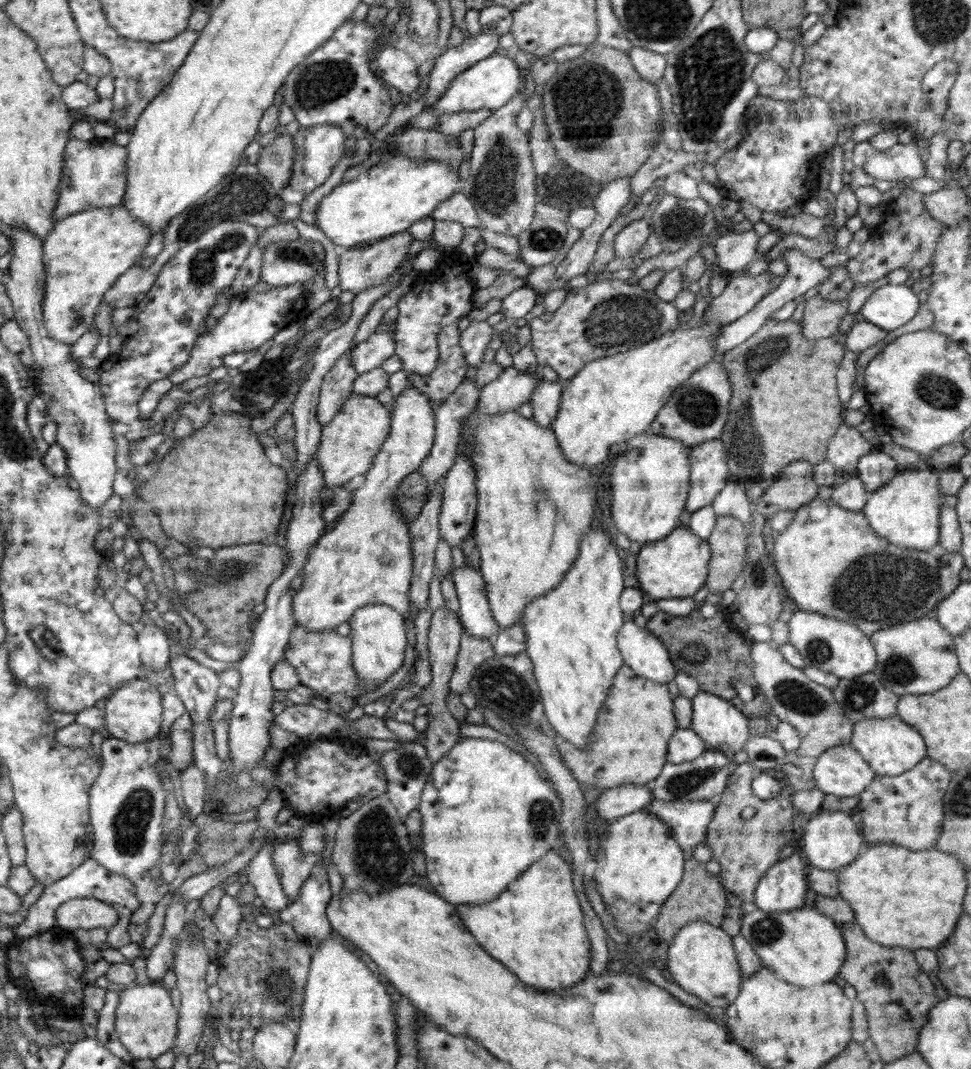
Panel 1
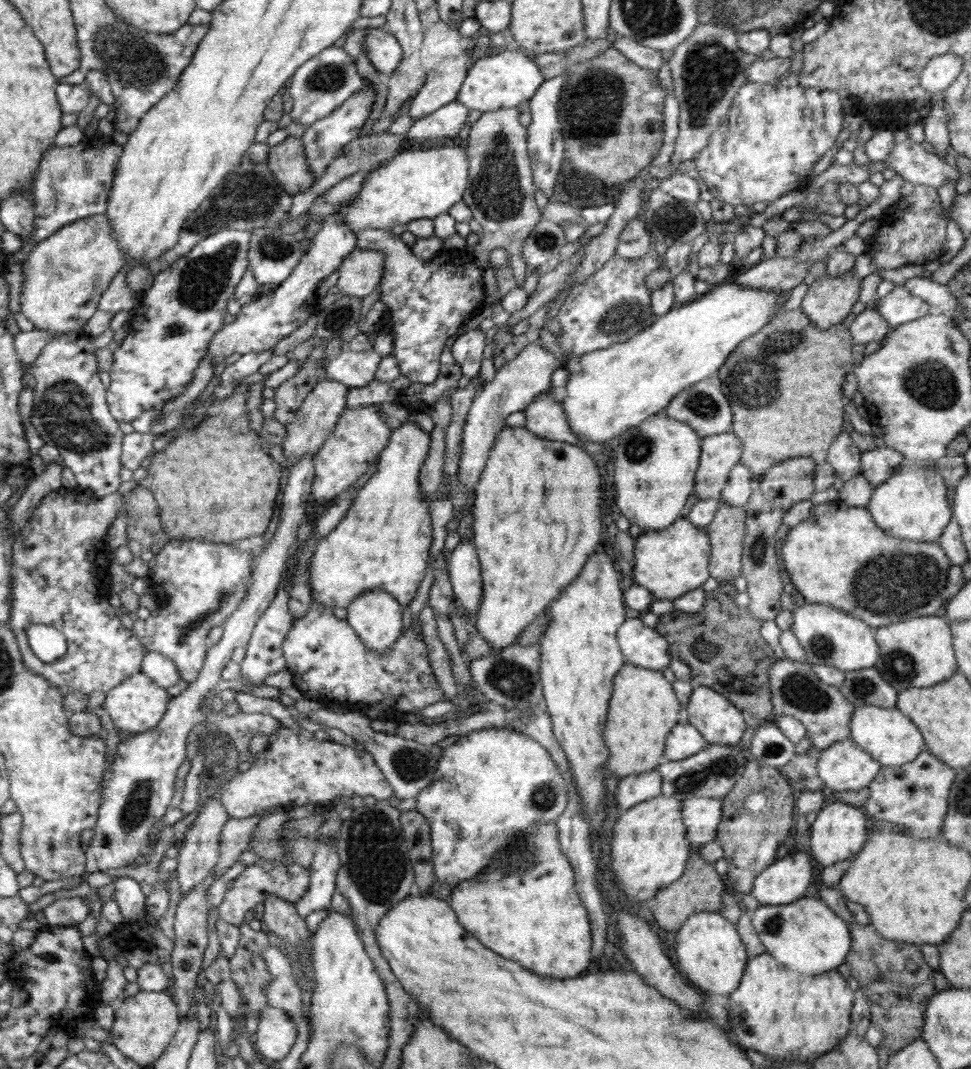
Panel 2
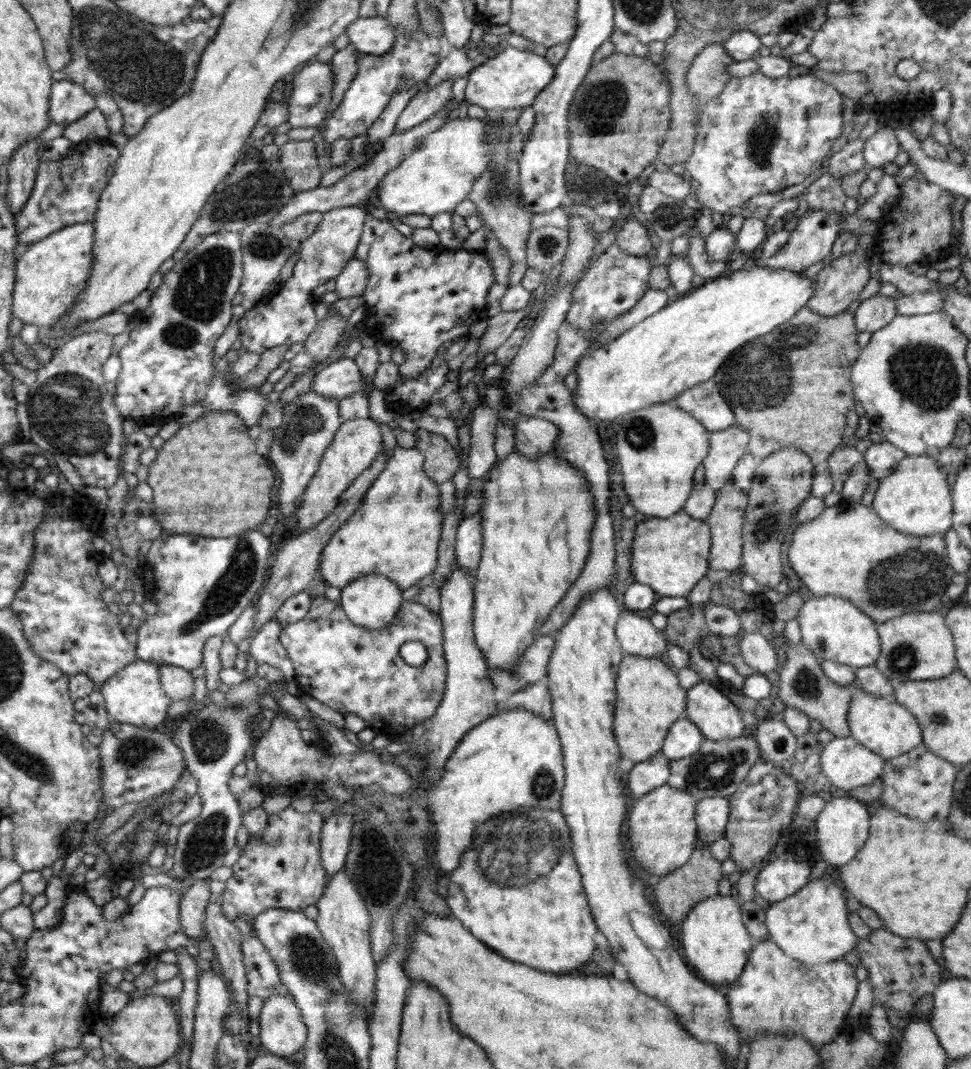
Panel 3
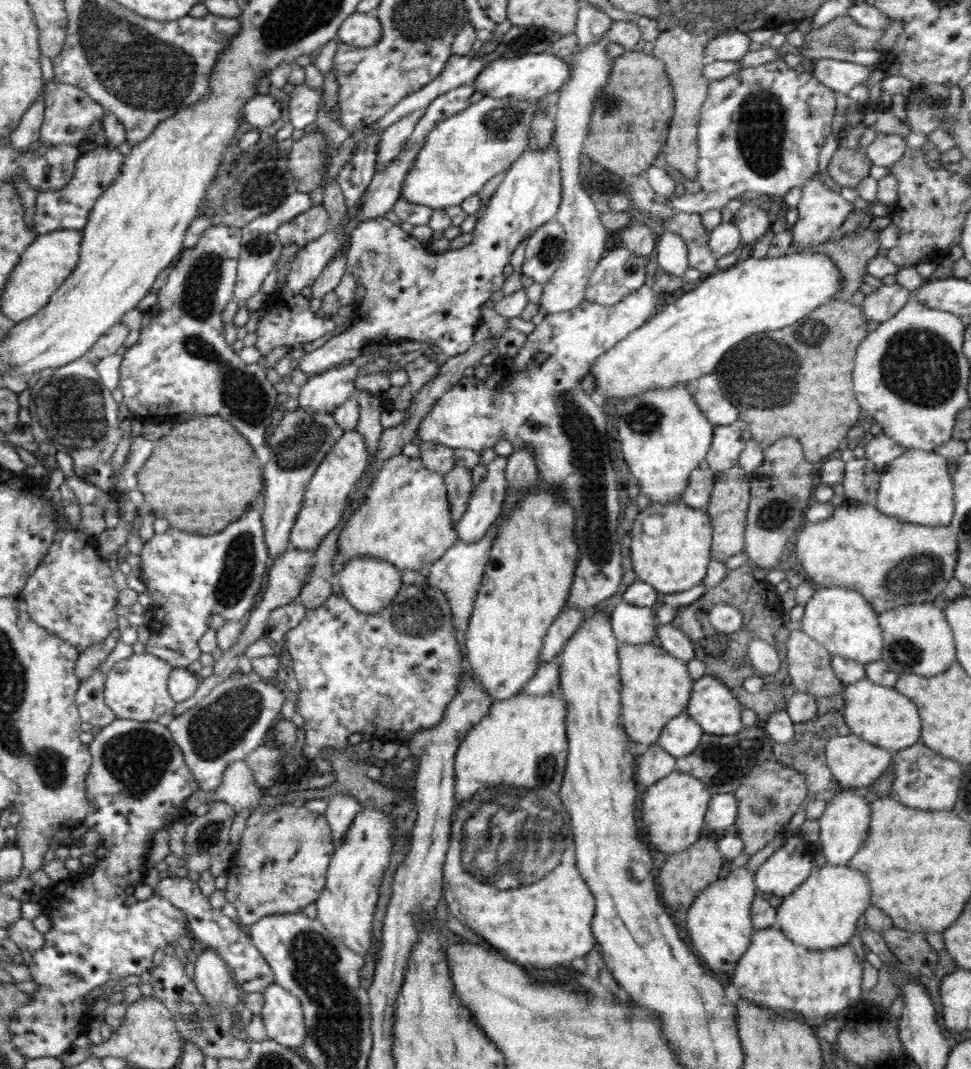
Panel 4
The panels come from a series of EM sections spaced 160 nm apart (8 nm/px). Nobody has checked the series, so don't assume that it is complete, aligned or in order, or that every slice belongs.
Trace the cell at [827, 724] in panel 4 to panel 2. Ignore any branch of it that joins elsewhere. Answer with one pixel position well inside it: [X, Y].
[802, 769]

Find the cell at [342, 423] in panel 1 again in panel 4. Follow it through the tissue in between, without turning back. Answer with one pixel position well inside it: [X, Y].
[329, 494]

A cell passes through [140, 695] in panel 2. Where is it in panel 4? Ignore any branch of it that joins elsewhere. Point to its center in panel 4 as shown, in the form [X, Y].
[137, 689]

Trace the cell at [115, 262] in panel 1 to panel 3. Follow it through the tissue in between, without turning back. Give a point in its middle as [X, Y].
[52, 274]

